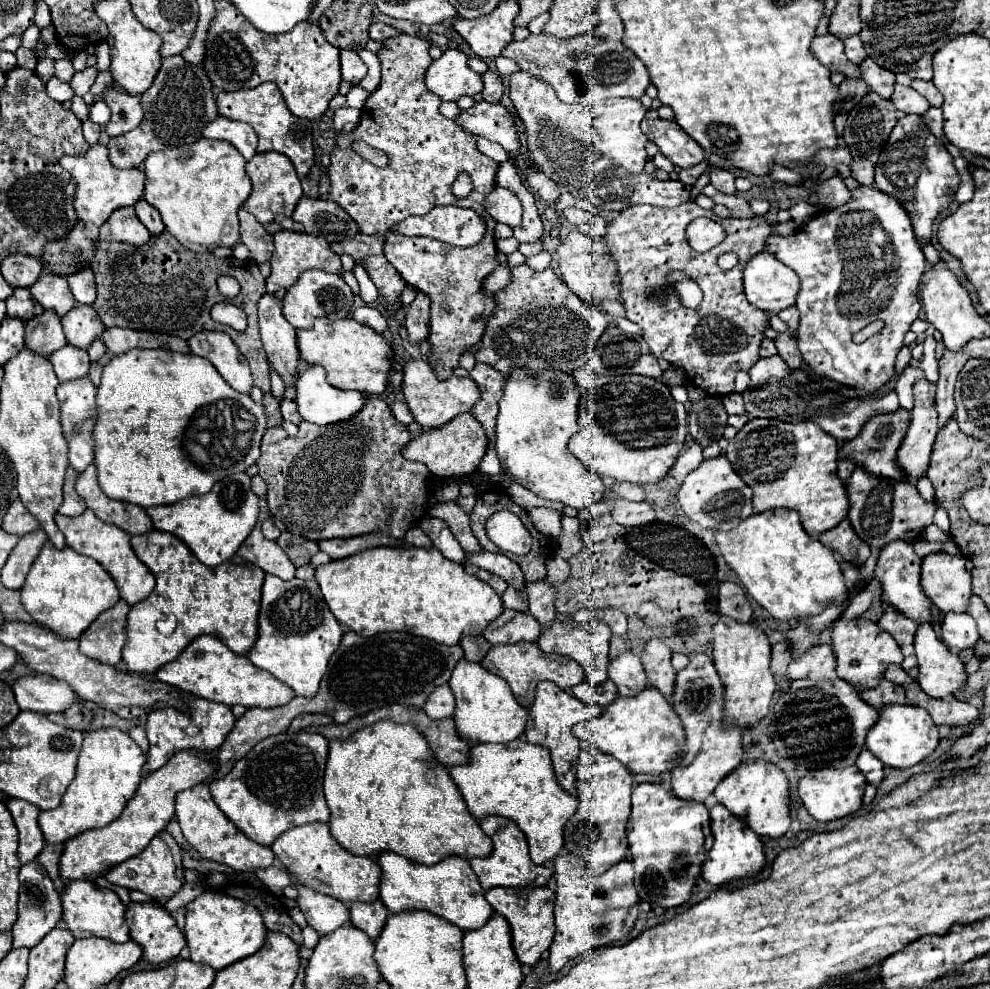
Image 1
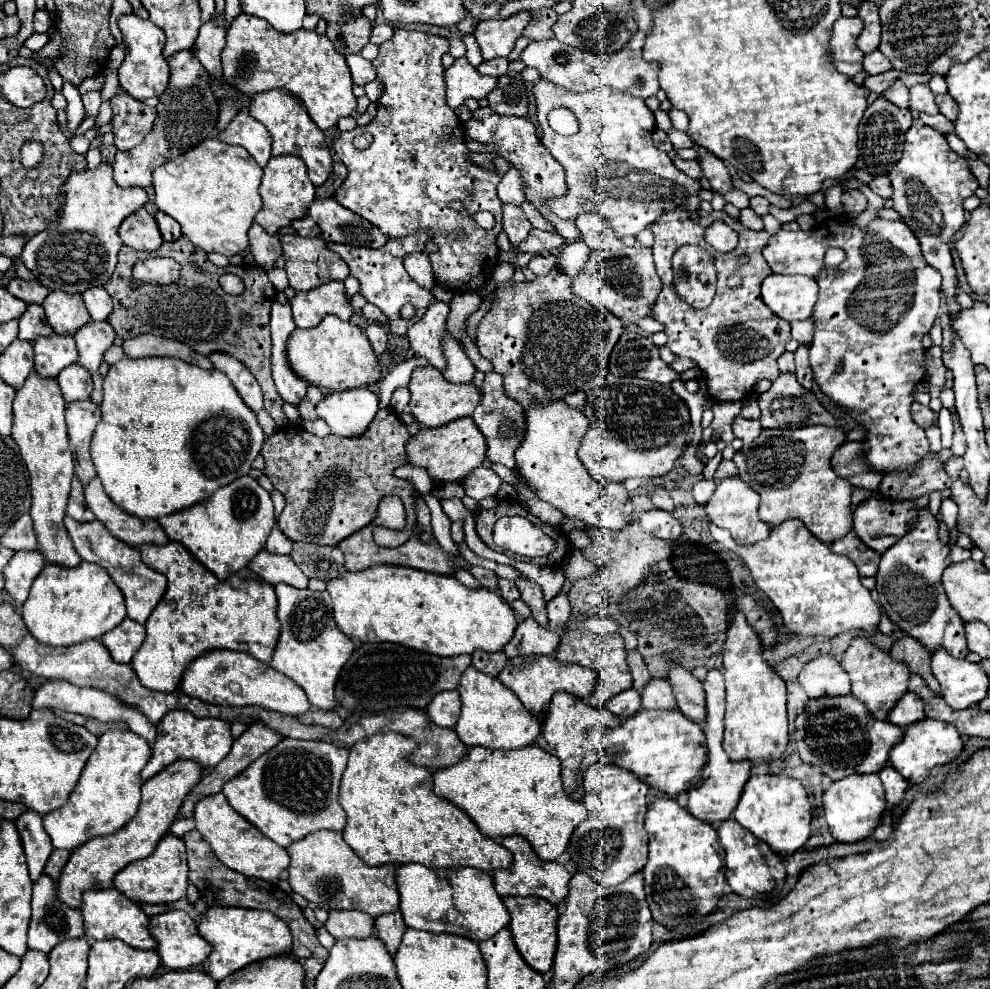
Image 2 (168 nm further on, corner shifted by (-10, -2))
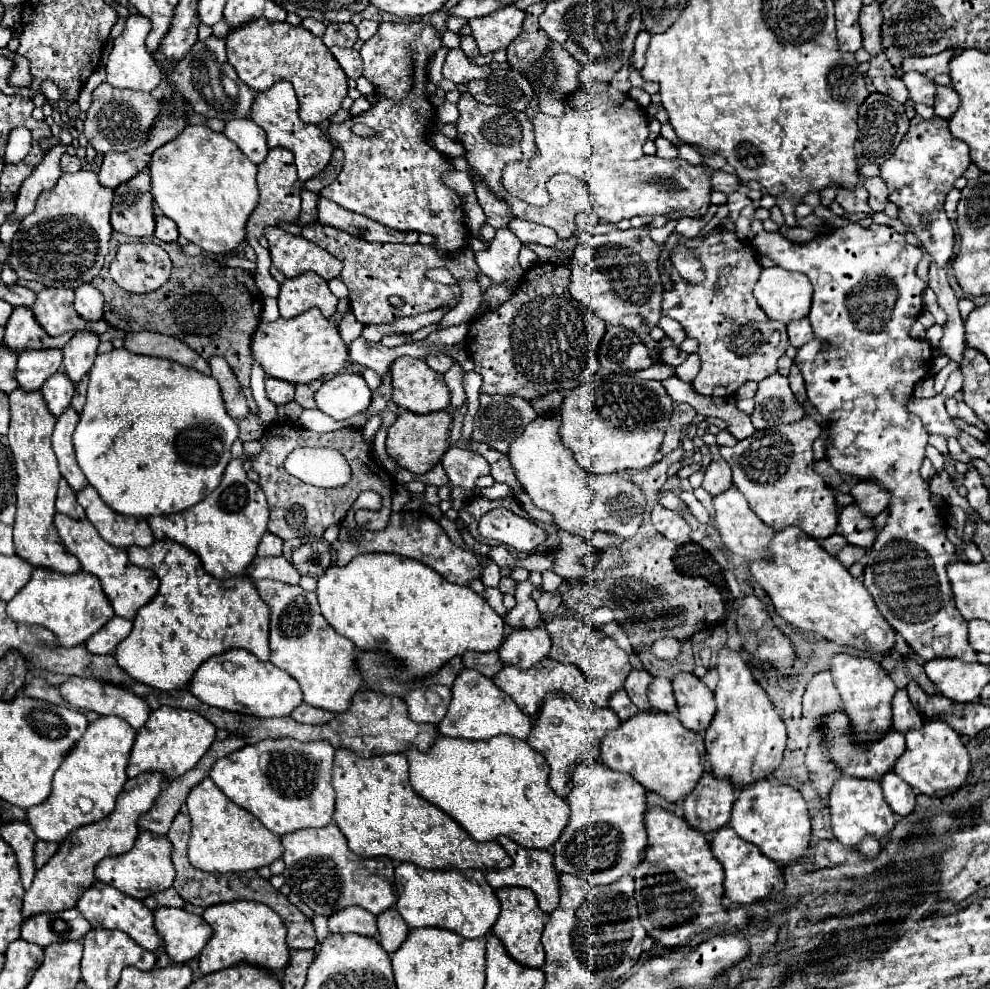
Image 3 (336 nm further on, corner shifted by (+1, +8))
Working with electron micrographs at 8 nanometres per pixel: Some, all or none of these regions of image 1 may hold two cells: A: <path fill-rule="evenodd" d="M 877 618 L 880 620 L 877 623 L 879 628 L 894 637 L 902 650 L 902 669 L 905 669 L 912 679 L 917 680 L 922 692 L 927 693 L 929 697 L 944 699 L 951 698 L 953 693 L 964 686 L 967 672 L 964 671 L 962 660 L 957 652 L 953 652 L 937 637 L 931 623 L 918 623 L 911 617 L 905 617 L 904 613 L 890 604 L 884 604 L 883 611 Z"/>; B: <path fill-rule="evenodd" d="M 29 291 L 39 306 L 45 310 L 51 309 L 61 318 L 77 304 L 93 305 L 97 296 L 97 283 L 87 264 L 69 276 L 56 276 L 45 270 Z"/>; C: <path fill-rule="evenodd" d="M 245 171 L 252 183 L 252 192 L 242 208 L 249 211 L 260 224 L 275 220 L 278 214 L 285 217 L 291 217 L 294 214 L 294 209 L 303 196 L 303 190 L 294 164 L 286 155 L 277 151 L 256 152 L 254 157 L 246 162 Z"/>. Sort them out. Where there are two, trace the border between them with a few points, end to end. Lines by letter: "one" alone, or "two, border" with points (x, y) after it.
A: two, border (919, 623), (912, 642), (918, 667), (917, 679)
B: two, border (67, 276), (68, 286), (77, 303)
C: one

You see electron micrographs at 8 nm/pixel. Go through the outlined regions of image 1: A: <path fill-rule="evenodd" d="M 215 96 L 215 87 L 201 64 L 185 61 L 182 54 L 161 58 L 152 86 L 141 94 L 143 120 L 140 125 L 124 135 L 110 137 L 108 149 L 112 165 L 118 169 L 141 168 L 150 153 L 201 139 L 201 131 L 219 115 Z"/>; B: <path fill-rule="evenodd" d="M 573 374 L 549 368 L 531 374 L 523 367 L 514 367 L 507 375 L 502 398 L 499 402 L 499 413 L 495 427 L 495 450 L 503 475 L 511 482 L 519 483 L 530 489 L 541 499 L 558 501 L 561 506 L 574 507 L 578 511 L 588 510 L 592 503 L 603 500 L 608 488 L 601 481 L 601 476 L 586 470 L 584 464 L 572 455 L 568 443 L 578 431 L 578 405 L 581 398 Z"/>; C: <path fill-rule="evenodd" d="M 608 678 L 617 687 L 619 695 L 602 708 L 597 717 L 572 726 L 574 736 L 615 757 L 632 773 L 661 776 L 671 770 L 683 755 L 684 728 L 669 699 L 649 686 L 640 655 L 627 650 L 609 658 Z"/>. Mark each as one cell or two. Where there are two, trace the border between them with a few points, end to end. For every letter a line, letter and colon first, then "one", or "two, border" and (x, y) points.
A: one
B: one
C: two, border (648, 686), (642, 687), (633, 695), (619, 694)

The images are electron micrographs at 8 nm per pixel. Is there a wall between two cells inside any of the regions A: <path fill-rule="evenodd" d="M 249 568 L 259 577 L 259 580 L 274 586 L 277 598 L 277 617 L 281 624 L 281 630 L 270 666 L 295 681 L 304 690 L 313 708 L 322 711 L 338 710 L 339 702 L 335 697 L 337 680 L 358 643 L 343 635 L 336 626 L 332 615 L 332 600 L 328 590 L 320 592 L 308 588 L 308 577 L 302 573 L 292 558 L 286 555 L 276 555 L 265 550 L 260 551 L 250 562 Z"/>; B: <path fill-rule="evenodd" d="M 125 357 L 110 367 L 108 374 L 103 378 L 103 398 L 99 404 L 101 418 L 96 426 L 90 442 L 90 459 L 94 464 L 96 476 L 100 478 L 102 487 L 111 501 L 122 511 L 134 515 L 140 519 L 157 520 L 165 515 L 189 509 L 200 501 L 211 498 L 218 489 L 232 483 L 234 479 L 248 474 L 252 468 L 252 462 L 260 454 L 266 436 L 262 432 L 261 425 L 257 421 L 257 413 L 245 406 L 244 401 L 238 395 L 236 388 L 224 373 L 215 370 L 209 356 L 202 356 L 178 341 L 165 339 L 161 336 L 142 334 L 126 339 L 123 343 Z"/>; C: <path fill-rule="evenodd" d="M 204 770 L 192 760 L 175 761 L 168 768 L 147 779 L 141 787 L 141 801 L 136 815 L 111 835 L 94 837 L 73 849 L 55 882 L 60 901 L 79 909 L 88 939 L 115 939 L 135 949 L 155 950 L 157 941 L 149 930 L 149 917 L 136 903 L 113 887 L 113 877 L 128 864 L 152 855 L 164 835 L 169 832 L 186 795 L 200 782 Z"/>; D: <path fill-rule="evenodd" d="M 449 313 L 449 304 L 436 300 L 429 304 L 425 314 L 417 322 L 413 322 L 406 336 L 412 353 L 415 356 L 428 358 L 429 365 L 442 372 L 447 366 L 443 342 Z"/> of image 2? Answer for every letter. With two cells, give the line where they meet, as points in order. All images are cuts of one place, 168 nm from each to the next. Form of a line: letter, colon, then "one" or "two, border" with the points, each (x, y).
A: two, border (274, 586), (284, 582), (298, 588), (307, 588)
B: two, border (125, 356), (171, 356), (202, 368), (213, 368)
C: two, border (112, 886), (87, 890), (81, 896), (80, 908)
D: one

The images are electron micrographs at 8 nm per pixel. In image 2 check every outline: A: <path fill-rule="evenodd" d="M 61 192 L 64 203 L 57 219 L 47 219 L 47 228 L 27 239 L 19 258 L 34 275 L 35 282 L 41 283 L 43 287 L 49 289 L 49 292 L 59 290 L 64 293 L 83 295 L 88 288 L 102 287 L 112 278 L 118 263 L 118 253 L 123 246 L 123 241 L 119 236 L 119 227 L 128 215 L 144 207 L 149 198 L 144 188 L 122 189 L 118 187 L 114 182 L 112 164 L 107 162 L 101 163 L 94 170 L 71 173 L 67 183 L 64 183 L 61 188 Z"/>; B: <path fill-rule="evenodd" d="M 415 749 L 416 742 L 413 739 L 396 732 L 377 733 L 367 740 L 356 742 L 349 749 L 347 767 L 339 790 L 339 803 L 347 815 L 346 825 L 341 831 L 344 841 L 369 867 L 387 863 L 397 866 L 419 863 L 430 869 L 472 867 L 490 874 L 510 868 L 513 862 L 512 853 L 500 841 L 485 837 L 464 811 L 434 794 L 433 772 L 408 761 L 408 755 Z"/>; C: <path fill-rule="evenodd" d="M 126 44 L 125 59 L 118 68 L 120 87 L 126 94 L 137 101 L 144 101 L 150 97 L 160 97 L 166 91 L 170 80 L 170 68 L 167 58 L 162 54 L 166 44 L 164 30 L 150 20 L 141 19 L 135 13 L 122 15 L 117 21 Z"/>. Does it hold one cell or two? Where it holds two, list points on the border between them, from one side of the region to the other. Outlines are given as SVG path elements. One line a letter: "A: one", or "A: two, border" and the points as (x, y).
A: one
B: one
C: one

